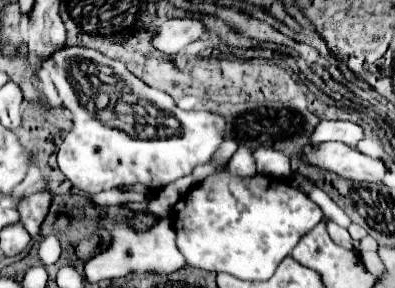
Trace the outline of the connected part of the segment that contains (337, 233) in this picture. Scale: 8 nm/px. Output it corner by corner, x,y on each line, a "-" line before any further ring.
329,220
329,236
339,244
339,246
343,246
343,248
347,248
347,250
353,250
355,254
359,254
359,242
355,242
351,236
349,236
349,232
345,230
345,228
341,228
341,226
337,226
333,220

